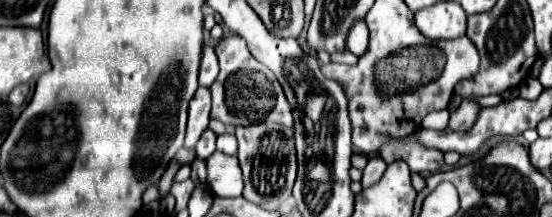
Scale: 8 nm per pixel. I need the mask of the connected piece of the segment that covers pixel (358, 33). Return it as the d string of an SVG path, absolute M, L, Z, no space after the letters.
M365 21L357 23L351 31L349 31L349 37L347 37L347 49L355 55L363 55L367 51L367 41L369 41L369 31L367 31L367 25Z

